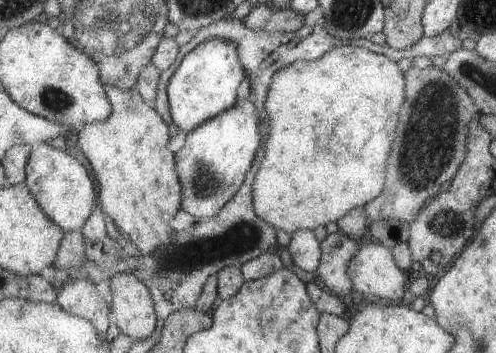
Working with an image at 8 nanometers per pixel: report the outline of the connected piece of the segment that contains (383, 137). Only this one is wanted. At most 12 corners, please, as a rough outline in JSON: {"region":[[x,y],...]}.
{"region":[[337,46],[270,76],[254,206],[293,235],[386,187],[406,71]]}

